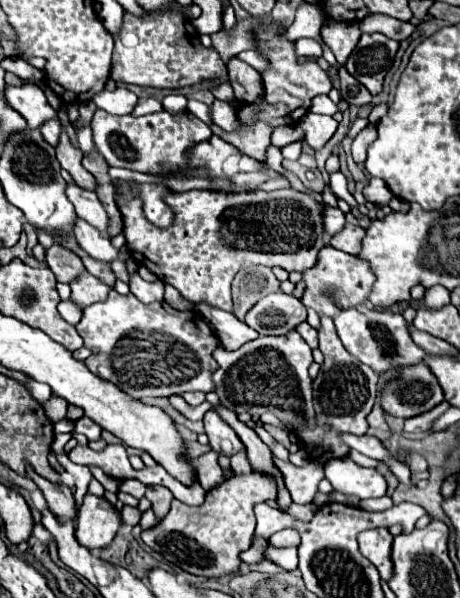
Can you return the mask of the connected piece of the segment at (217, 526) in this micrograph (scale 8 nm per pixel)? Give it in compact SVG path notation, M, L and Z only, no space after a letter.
M260 473L250 475L232 475L218 487L206 493L206 501L198 507L190 507L172 501L170 513L158 521L158 525L142 531L142 541L160 553L166 561L178 565L180 569L204 575L220 577L236 573L242 565L240 553L246 551L254 535L254 503L276 499L276 485L270 477Z

